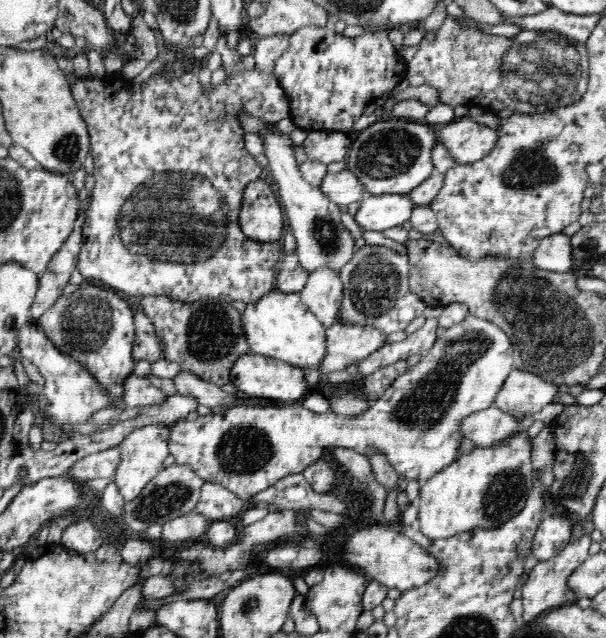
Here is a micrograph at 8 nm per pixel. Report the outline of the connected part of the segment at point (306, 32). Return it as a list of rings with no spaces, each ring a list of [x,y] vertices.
[[[310,25],[298,28],[289,40],[289,49],[275,60],[272,75],[288,96],[290,117],[296,127],[311,134],[317,131],[336,131],[352,135],[353,125],[364,116],[365,106],[374,99],[389,94],[409,75],[408,64],[402,59],[401,52],[390,43],[386,30],[366,29],[362,35],[350,38],[327,26]]]

